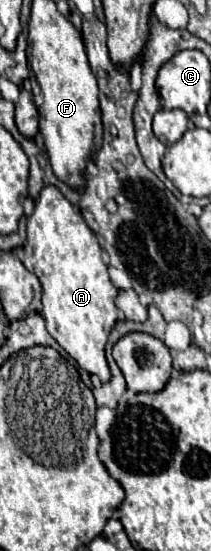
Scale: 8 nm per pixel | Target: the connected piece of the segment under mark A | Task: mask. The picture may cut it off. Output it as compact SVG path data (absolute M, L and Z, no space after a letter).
M47 185L41 189L33 213L27 217L27 241L25 241L25 257L23 265L33 271L43 285L43 319L47 323L47 331L51 337L79 363L81 369L97 375L101 381L109 381L111 371L105 359L105 343L109 331L117 321L117 287L109 279L109 267L103 257L103 249L97 241L97 235L89 229L79 209L69 203L63 193L55 185Z

